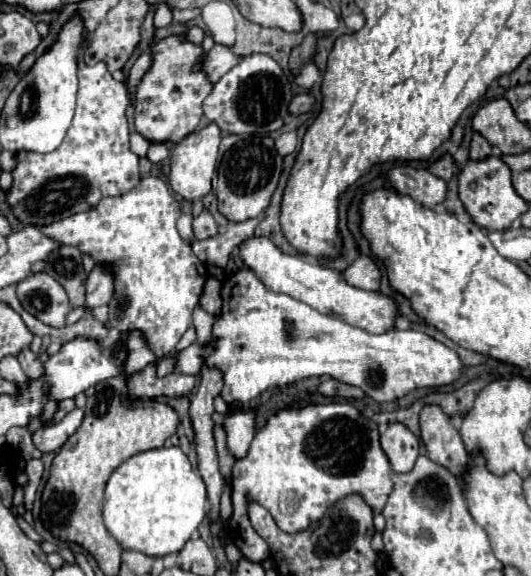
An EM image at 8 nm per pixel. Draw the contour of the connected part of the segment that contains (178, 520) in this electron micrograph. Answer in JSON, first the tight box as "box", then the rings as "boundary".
{"box":[103,446,205,558],"boundary":[[[177,446],[153,448],[131,456],[111,474],[105,488],[103,518],[107,530],[123,548],[153,558],[179,552],[205,516],[205,484],[191,470],[187,456]]]}

